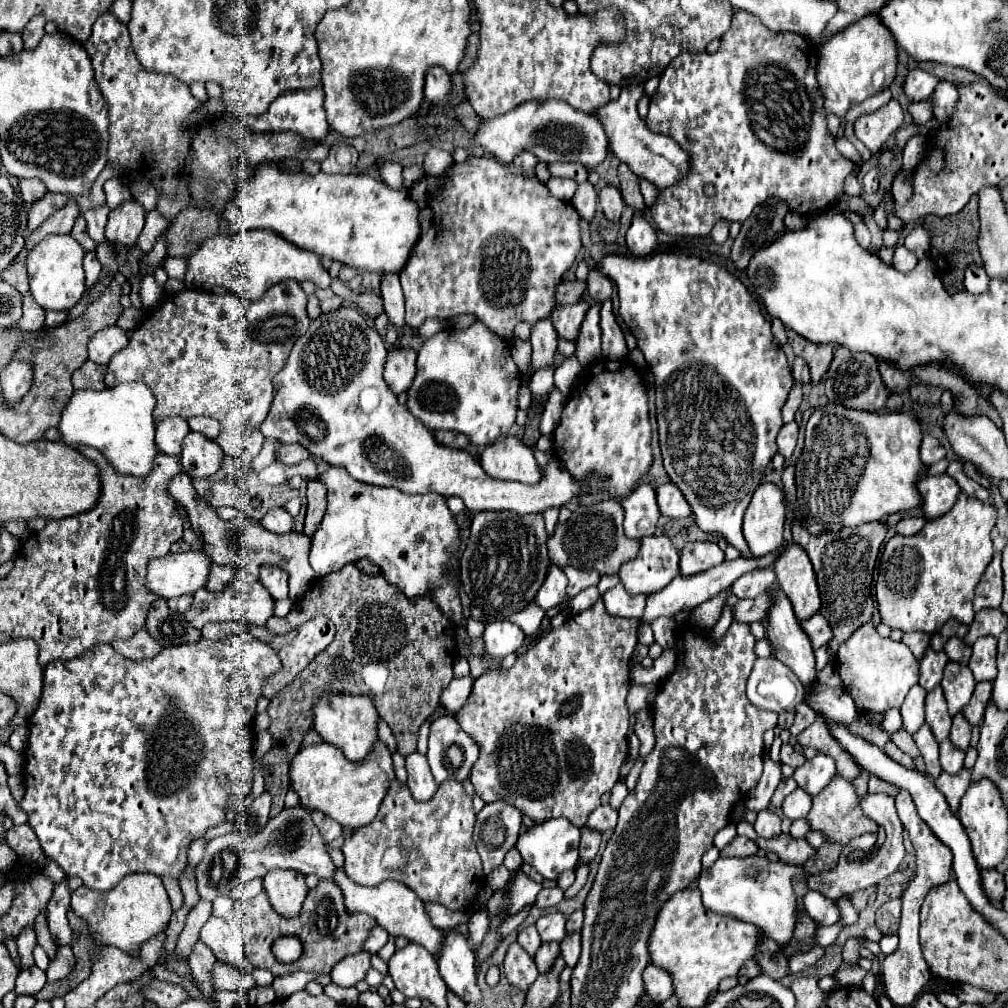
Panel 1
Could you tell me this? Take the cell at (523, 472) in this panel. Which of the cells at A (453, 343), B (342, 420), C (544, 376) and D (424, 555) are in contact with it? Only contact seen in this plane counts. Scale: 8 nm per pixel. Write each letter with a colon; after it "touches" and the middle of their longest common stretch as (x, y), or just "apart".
A: touches (495, 440)
B: touches (504, 479)
C: apart
D: apart

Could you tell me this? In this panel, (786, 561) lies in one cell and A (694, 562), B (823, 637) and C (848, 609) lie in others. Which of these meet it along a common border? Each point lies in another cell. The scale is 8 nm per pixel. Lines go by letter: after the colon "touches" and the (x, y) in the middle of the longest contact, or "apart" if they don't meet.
A: apart
B: touches (809, 616)
C: touches (813, 571)

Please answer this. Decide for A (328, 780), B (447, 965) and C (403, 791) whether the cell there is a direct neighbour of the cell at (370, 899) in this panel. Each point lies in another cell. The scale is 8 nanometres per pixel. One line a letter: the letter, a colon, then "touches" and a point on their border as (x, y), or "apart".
A: apart
B: touches (442, 943)
C: touches (381, 882)

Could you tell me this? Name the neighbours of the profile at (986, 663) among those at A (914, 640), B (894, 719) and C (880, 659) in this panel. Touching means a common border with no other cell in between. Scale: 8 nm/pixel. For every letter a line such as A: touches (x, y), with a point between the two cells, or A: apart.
A: apart
B: apart
C: apart

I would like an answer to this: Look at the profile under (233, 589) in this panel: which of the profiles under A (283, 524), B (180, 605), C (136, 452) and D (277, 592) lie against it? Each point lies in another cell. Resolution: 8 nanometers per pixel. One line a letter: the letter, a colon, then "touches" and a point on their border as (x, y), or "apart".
A: apart
B: touches (190, 604)
C: apart
D: touches (266, 588)

